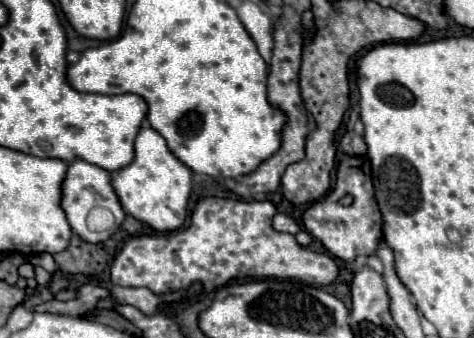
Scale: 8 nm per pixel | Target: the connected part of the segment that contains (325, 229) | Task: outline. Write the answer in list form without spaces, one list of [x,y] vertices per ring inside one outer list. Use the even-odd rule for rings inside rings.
[[[347,156],[337,166],[337,180],[335,190],[331,190],[325,198],[311,204],[311,208],[303,214],[303,224],[311,236],[315,236],[329,254],[341,260],[355,260],[361,256],[371,256],[379,250],[379,244],[383,240],[381,230],[381,212],[375,202],[373,194],[373,180],[371,180],[371,162],[365,160],[365,156]],[[343,196],[353,196],[353,202],[349,206],[341,204]]]

